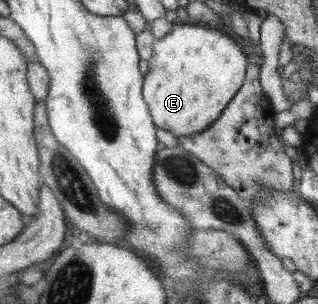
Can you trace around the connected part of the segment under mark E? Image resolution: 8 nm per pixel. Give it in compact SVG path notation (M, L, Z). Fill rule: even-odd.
M190 20L173 23L170 32L153 44L152 56L148 59L149 70L144 75L142 96L155 128L168 131L174 136L199 134L209 128L241 87L248 65L243 48L237 46L229 35Z

